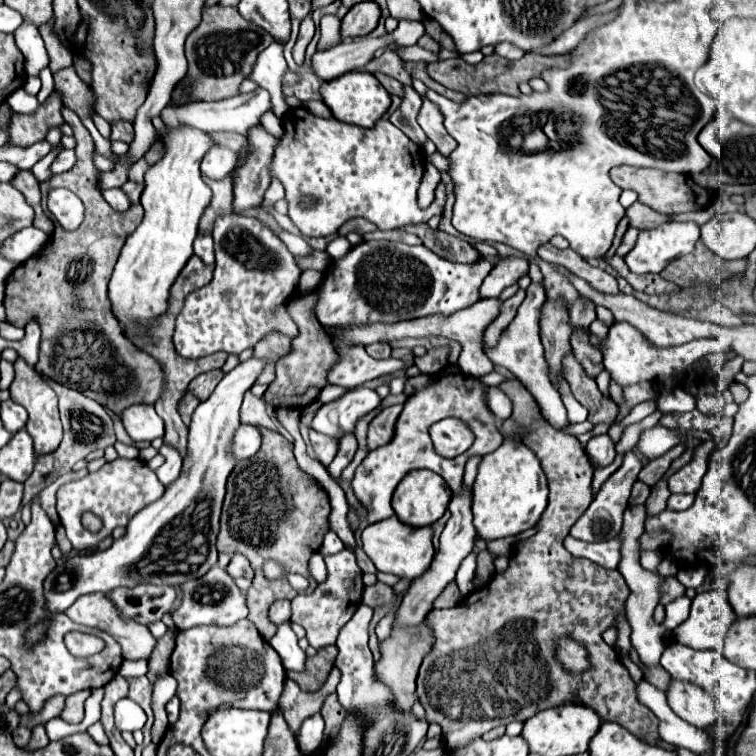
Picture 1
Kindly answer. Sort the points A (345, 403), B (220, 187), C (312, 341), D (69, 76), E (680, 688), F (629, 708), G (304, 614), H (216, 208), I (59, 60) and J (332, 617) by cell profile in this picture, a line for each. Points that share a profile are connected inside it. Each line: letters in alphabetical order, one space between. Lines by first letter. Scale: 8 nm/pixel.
A
B H
C
D
E
F
G J
I

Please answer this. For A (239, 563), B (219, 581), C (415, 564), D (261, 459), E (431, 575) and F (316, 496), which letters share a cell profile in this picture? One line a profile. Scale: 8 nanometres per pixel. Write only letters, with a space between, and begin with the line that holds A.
A
B
C
D F
E

